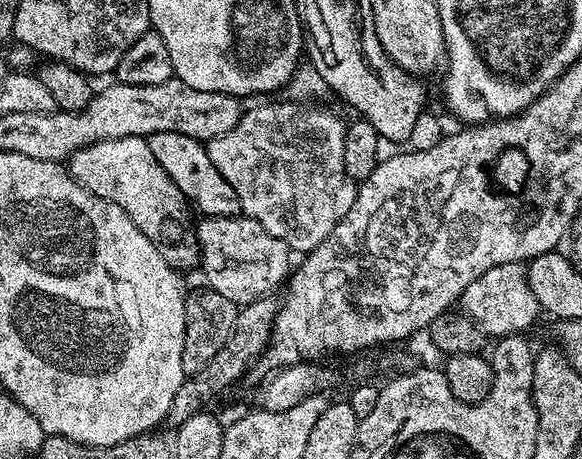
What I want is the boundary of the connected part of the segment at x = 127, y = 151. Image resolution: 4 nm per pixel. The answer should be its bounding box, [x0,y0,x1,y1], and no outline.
[69,138,200,272]

